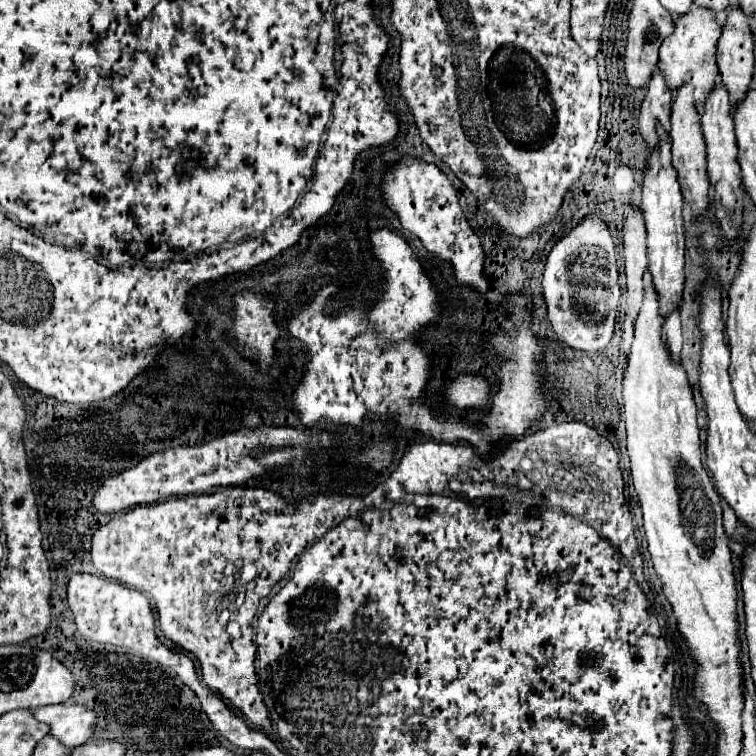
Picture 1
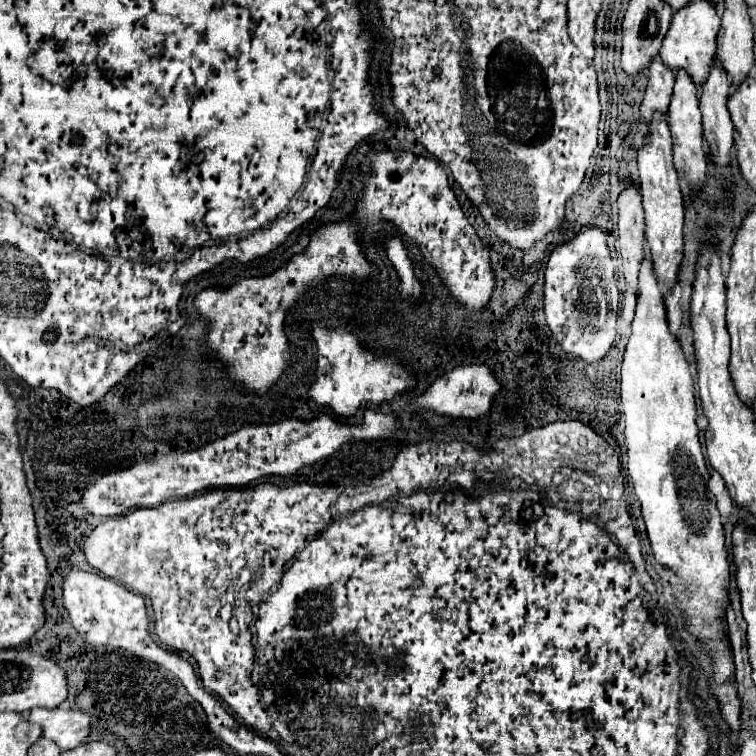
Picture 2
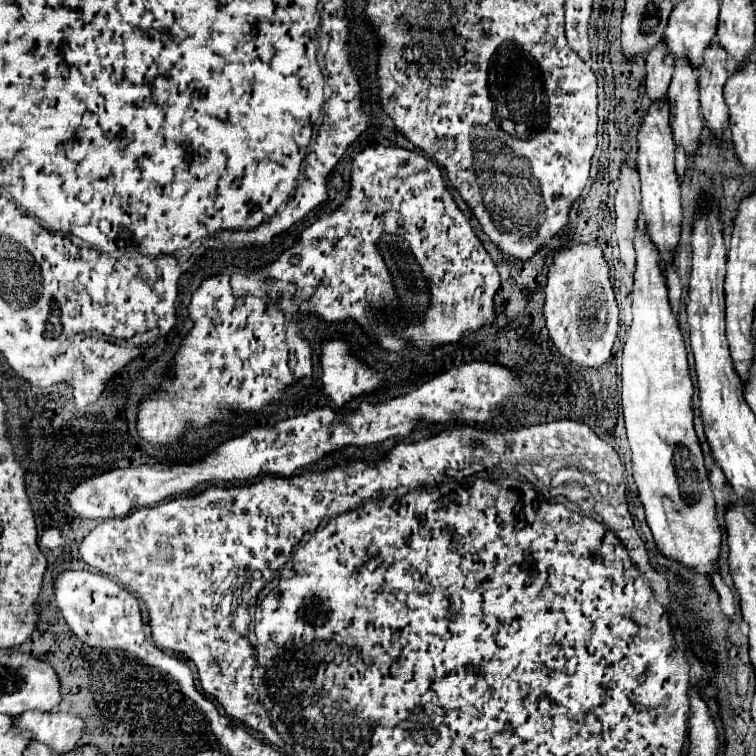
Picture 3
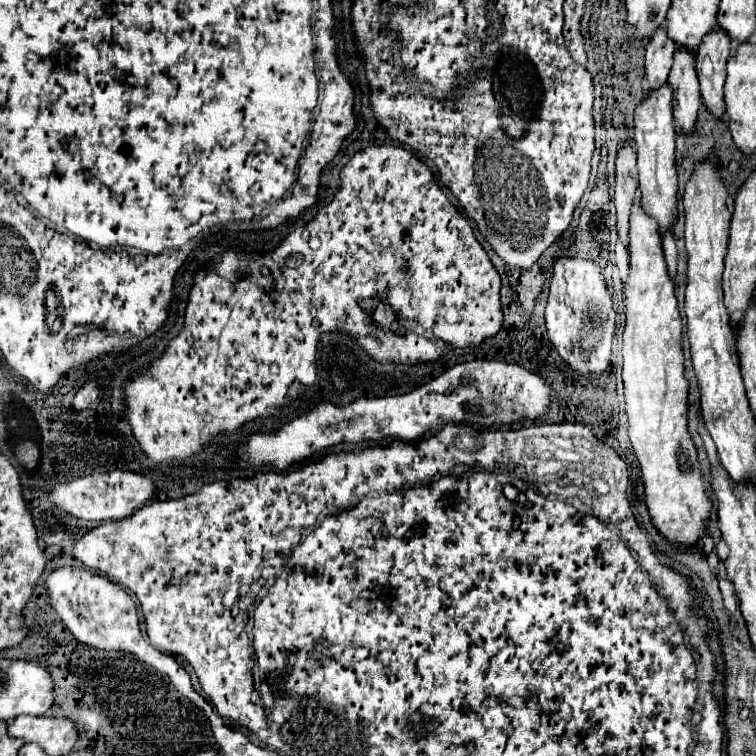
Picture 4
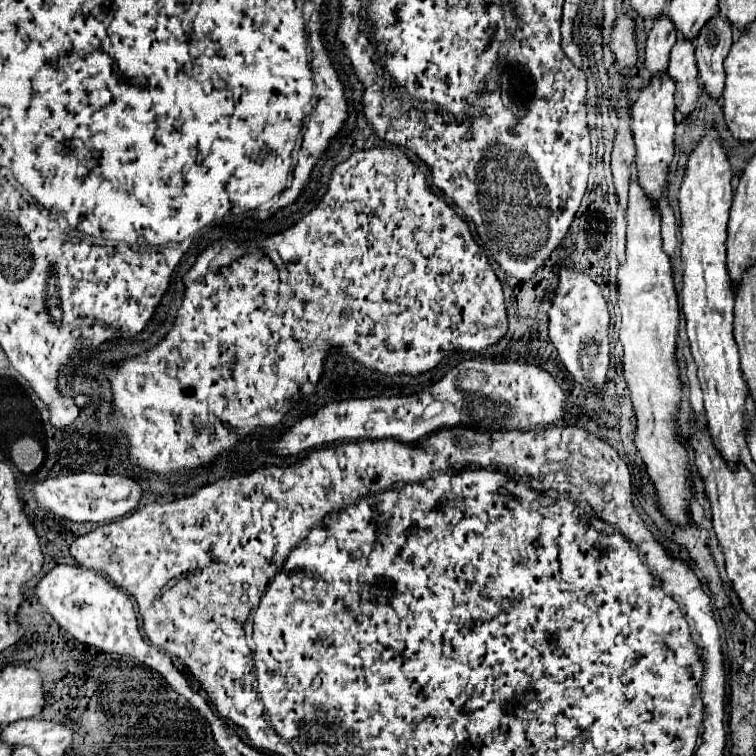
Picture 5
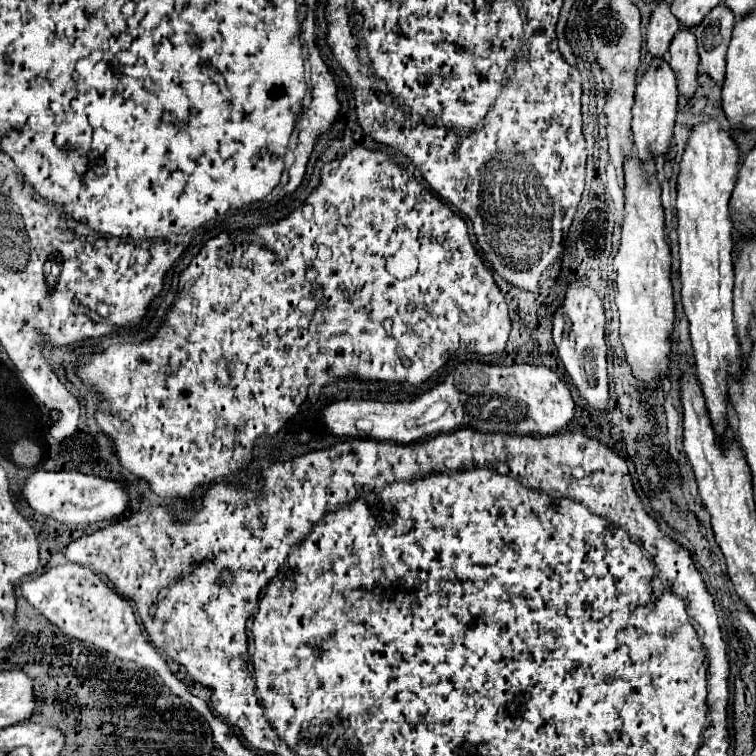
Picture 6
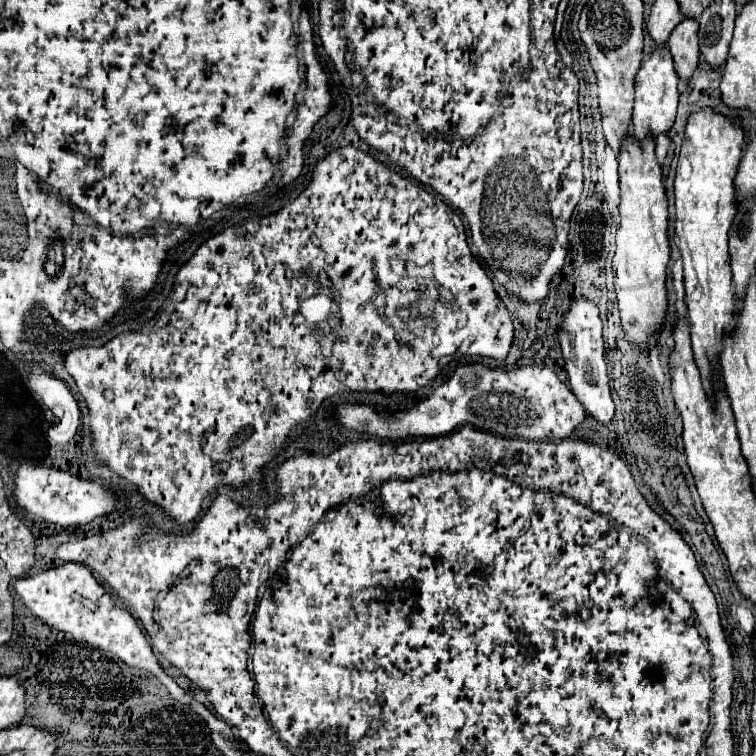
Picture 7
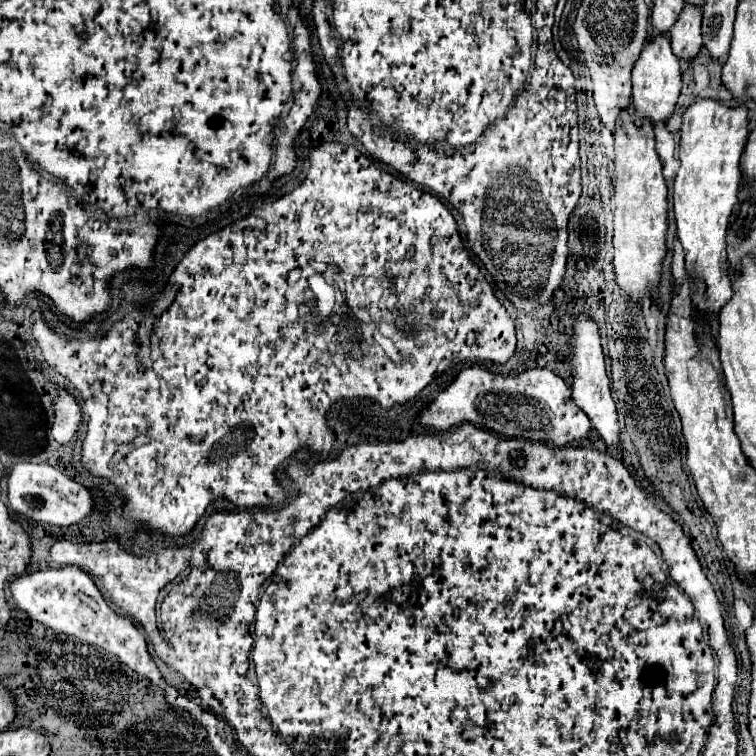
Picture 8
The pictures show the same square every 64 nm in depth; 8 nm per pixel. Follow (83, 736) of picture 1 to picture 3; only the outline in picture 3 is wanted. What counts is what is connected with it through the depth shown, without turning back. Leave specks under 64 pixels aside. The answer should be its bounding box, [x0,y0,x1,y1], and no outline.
[16,712,82,754]

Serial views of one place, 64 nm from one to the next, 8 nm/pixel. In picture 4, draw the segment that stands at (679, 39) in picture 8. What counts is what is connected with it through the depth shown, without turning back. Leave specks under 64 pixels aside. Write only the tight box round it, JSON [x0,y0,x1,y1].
[668,48,702,134]

